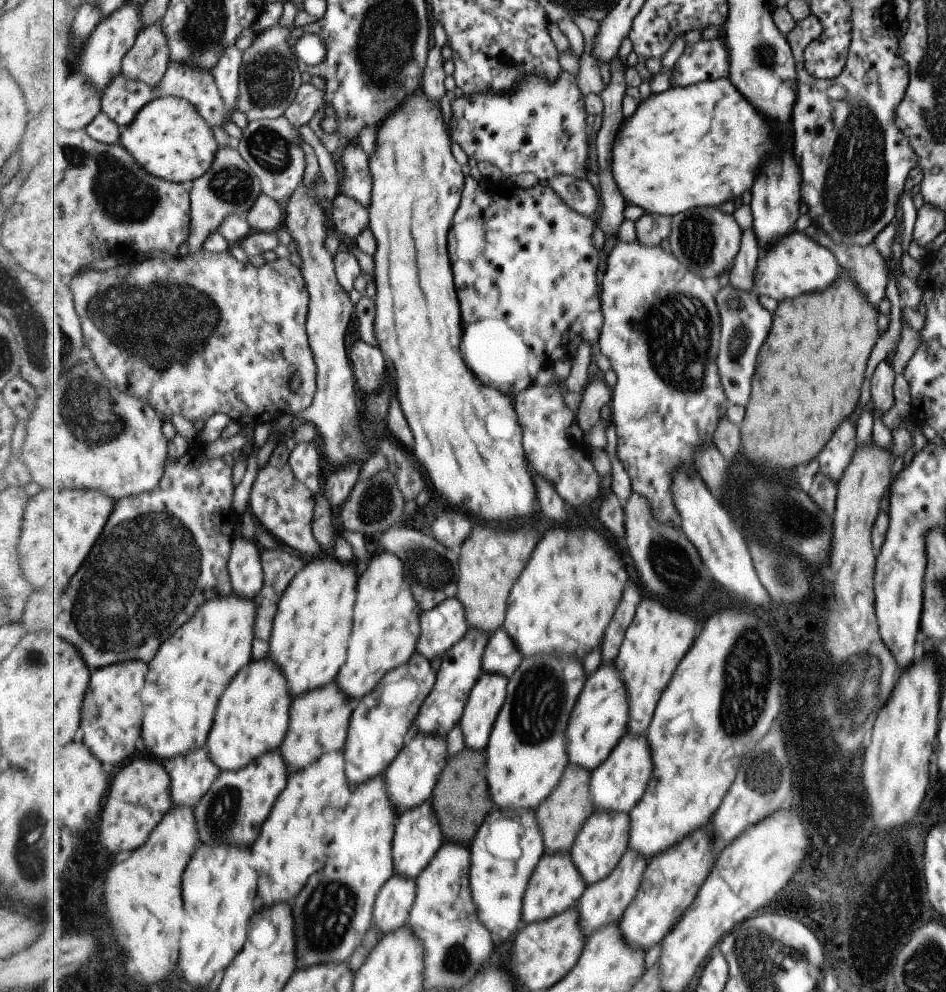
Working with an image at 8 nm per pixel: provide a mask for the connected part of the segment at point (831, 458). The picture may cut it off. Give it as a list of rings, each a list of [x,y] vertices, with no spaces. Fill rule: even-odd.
[[[847,422],[839,432],[835,432],[835,440],[823,448],[823,456],[819,456],[819,472],[829,476],[831,482],[837,482],[849,464],[856,448],[853,426]]]

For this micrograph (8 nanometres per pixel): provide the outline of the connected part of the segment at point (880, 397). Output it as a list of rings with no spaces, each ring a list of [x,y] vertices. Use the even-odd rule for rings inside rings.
[[[881,361],[875,366],[869,382],[870,400],[877,414],[885,414],[893,404],[893,379],[895,373],[887,361]]]

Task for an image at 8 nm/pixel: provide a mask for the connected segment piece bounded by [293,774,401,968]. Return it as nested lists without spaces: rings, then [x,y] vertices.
[[[375,776],[363,784],[355,786],[355,796],[359,800],[351,800],[345,818],[341,820],[339,836],[335,836],[335,844],[331,848],[331,858],[327,866],[311,876],[307,882],[307,888],[297,896],[293,904],[293,916],[295,916],[295,942],[299,948],[299,966],[311,968],[317,964],[329,964],[329,962],[350,962],[355,950],[361,946],[363,938],[374,926],[375,901],[383,886],[395,875],[394,834],[400,813],[395,804],[391,802],[389,790],[387,790],[387,776]]]

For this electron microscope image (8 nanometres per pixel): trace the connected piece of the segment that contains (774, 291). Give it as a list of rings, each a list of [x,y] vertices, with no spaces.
[[[795,230],[793,236],[787,236],[787,240],[779,242],[777,246],[779,248],[771,248],[771,252],[764,250],[757,264],[757,292],[761,296],[773,296],[779,302],[793,300],[801,294],[817,292],[817,288],[831,284],[841,274],[833,254],[801,231]]]

